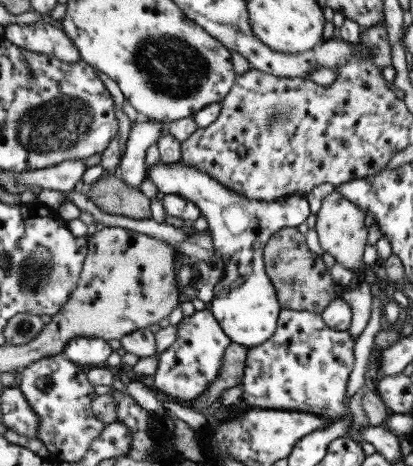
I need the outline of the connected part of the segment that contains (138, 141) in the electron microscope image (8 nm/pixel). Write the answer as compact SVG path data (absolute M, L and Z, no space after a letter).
M142 116L132 123L126 148L122 152L120 167L114 172L114 175L124 180L128 186L139 188L146 178L146 151L152 145L158 144L163 125L164 122L152 121Z

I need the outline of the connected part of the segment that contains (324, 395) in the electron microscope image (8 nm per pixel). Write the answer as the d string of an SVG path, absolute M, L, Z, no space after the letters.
M281 310L280 316L277 320L277 327L270 340L263 342L261 345L251 347L248 349L246 355L246 362L244 367L244 377L242 377L242 407L253 407L258 409L268 410L298 410L298 412L312 412L318 414L322 418L328 420L328 425L338 422L340 418L344 418L344 414L350 414L350 407L346 405L346 386L348 386L348 376L354 368L355 352L354 352L354 338L350 336L350 330L332 330L326 326L321 313L311 313L307 310Z

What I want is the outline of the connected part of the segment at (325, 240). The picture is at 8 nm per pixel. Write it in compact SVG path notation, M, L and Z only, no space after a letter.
M336 188L322 201L320 210L317 212L315 230L318 234L320 246L326 253L332 255L336 262L344 265L352 271L359 272L363 264L363 253L367 246L368 227L364 209L360 205L346 199Z

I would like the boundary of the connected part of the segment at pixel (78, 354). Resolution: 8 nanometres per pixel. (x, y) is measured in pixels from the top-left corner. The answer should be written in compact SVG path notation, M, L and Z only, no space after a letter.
M77 336L66 343L63 352L74 364L90 368L105 365L113 350L104 339Z

